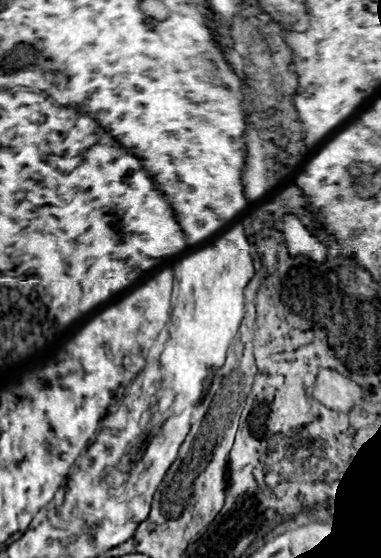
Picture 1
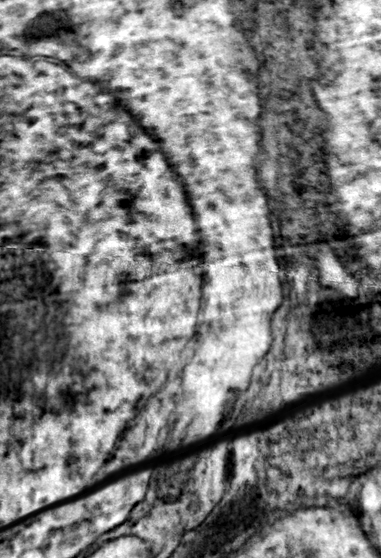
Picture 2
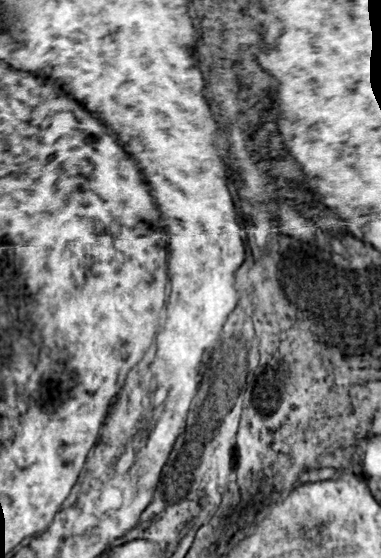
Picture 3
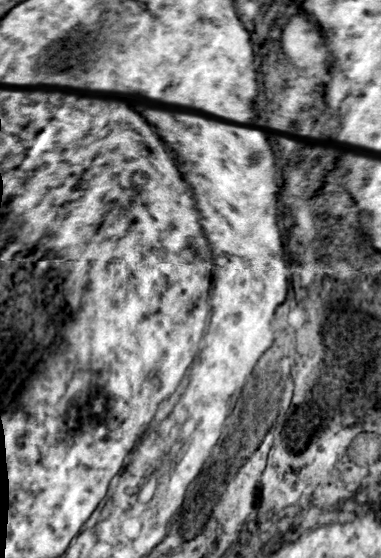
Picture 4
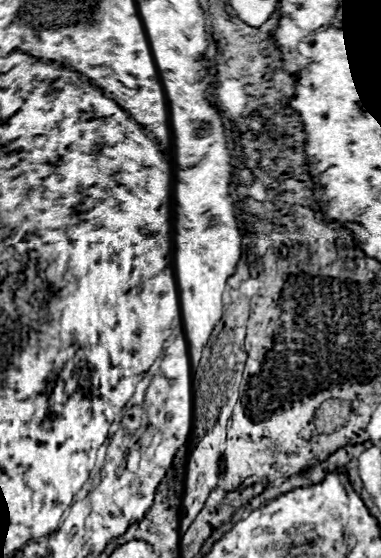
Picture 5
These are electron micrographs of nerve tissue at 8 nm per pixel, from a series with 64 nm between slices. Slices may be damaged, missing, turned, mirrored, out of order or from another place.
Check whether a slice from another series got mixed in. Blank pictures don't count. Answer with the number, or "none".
none

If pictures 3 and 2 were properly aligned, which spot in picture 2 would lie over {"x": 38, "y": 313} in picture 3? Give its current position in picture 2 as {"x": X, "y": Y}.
{"x": 66, "y": 322}

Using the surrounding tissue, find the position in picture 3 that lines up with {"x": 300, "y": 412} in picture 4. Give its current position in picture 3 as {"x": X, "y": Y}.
{"x": 269, "y": 371}

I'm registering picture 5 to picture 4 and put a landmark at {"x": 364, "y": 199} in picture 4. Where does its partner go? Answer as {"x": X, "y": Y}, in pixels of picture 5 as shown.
{"x": 317, "y": 173}

